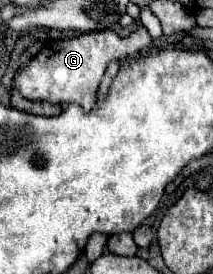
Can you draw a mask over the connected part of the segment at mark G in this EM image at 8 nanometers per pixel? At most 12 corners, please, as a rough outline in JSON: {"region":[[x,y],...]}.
{"region":[[96,30],[50,40],[18,74],[28,100],[94,108],[112,60],[152,38]]}

